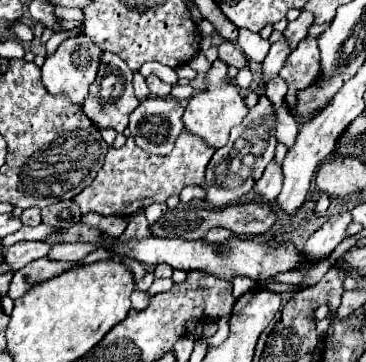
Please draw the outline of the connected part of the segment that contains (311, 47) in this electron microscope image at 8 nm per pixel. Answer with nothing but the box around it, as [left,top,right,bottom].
[280,38,318,108]

